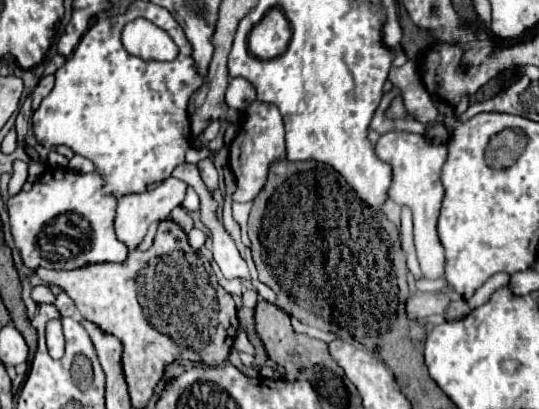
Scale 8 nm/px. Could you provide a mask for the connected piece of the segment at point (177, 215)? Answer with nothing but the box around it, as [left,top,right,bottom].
[169,207,193,233]

